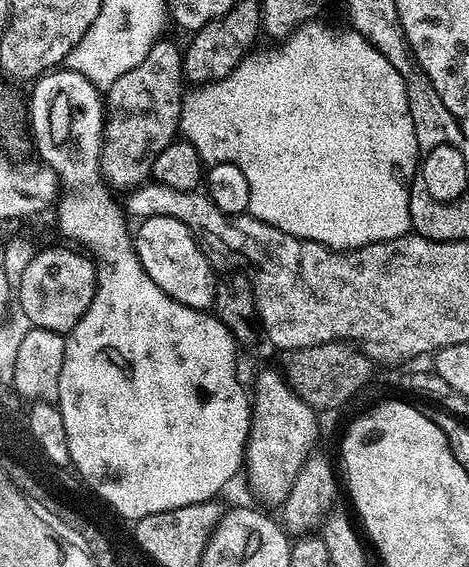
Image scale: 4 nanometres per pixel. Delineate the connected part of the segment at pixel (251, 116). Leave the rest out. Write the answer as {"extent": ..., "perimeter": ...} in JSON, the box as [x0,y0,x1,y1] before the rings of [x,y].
{"extent":[179,22,419,250],"perimeter":[[[304,22],[294,29],[276,48],[264,52],[252,51],[227,76],[219,80],[200,83],[183,97],[183,109],[179,119],[182,139],[188,140],[197,150],[204,165],[232,164],[245,174],[249,182],[249,206],[247,212],[261,222],[269,222],[302,240],[312,240],[327,248],[346,250],[360,248],[378,240],[392,240],[406,236],[411,226],[411,181],[415,179],[415,169],[419,166],[419,143],[413,130],[413,118],[409,114],[409,98],[405,98],[403,76],[397,74],[393,66],[361,34],[350,30],[342,32],[327,24]]]}

